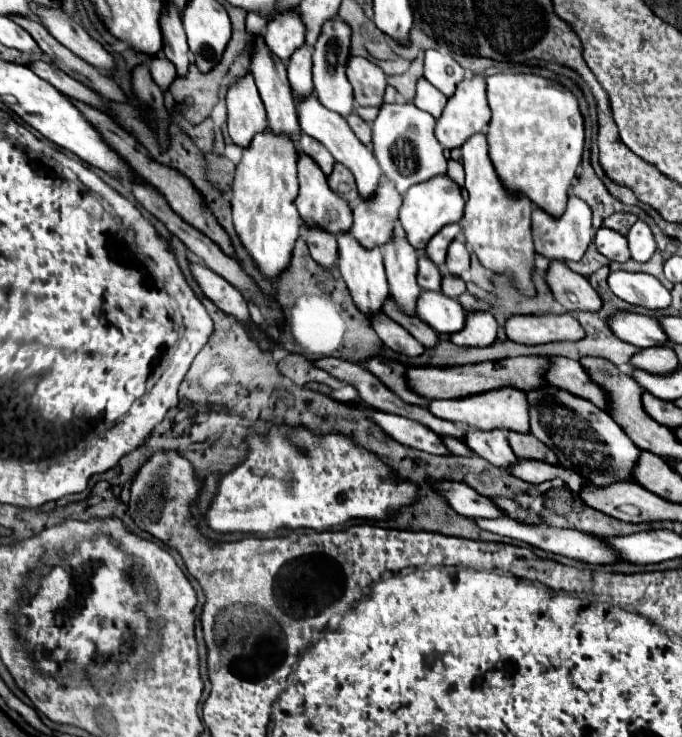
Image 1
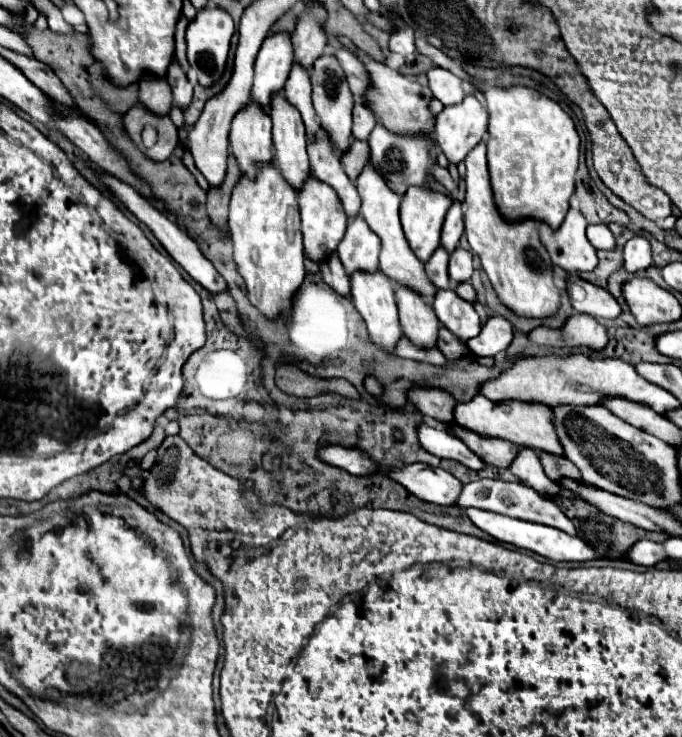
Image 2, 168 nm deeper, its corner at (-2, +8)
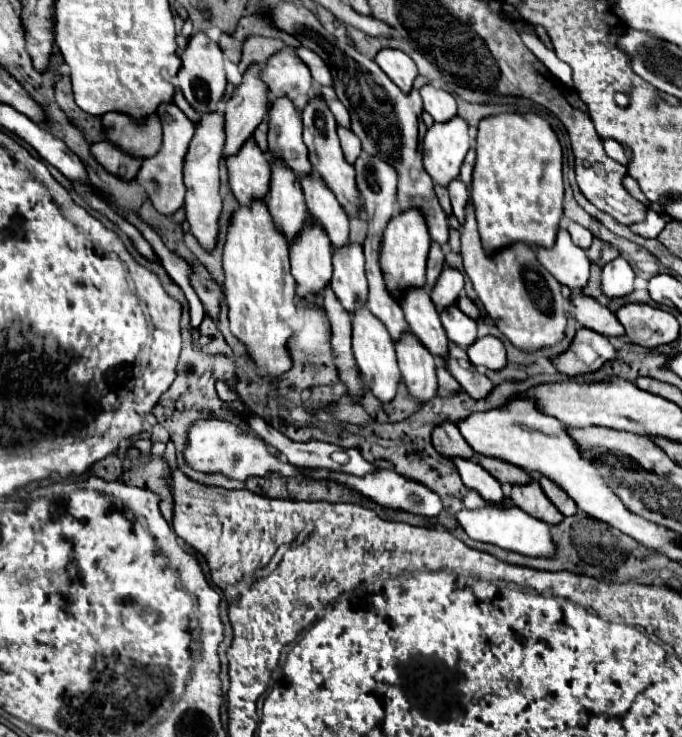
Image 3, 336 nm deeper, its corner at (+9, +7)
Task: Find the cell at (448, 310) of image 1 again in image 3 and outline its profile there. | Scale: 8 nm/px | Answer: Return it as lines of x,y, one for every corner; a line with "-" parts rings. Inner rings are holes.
457,306
443,310
439,316
441,316
441,324
447,332
447,338
453,344
457,344
459,348
467,350
477,340
477,322
467,318

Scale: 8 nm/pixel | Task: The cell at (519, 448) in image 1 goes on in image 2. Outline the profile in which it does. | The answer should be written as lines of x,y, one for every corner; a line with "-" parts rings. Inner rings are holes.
540,453
540,463
544,467
544,473
552,479
558,481
560,477
570,477
570,479
582,479
578,467
568,461
566,457
552,457
552,453

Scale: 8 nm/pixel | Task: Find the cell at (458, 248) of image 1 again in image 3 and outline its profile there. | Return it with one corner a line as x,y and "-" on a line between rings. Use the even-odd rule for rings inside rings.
445,266
445,270
441,272
437,284
431,290
431,300
437,308
437,312
455,306
457,298
463,294
463,274
455,268

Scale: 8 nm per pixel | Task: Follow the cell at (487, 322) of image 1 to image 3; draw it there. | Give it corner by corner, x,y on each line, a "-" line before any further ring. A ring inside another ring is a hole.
483,336
473,346
467,348
467,356
473,366
483,366
489,370
501,370
507,364
505,346
495,336

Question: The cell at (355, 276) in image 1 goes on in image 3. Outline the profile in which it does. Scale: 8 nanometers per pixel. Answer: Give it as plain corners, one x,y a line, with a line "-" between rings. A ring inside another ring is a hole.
361,306
361,310
353,314
353,356
371,394
379,402
391,402
401,382
401,372
395,358
395,344
393,340
389,340
389,332
385,330
385,326
381,326
381,322
367,310
367,306

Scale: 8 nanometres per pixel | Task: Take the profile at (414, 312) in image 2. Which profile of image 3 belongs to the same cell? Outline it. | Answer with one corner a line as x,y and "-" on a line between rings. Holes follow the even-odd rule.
409,334
397,342
397,362
403,376
403,382
421,406
435,398
437,394
437,374
435,374
435,358
421,346
421,342

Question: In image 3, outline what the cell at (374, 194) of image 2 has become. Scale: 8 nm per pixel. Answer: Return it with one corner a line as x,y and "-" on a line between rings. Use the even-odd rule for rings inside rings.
413,288
403,294
401,308
411,326
411,332
433,354
435,360
445,360
449,350
449,338
441,326
439,312
433,308
429,292
425,288

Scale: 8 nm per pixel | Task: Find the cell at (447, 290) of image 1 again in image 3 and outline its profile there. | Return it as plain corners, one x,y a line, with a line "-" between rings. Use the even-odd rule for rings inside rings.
461,296
459,298
459,302
457,302
457,306
459,306
459,310
463,312
463,314
467,314
469,318
473,318
473,320
477,320
481,314
479,314
479,310
477,310
477,306
467,298
467,296

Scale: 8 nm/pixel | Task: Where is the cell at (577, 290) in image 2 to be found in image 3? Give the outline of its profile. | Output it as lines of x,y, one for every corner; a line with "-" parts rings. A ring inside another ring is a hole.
573,294
569,310
583,328
599,332
607,338
619,338
625,334
621,322
617,322
617,316
607,306
599,304
597,300
585,294

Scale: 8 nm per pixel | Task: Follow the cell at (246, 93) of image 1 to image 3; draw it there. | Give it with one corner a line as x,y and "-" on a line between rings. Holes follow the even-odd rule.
249,138
239,154
227,158
229,186
241,206
251,206
253,200
263,200
269,192
271,166
267,156

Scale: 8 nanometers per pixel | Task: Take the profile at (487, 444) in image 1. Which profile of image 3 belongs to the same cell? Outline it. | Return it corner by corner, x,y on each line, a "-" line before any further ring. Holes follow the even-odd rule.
531,482
527,486
513,486
511,500
517,508
525,510
527,514
533,514
533,518
553,526
563,522
563,514
557,512
557,508
549,502
549,498
543,494
539,482

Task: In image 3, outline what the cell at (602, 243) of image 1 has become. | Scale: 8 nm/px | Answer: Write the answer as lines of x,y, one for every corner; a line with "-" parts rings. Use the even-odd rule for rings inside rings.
569,222
567,230
569,230
569,234
571,234
571,238
573,238
573,244
575,244
575,246
579,246
579,248
583,248
583,250
587,250
587,248
591,246
593,234
591,234
587,228
579,226
577,222

